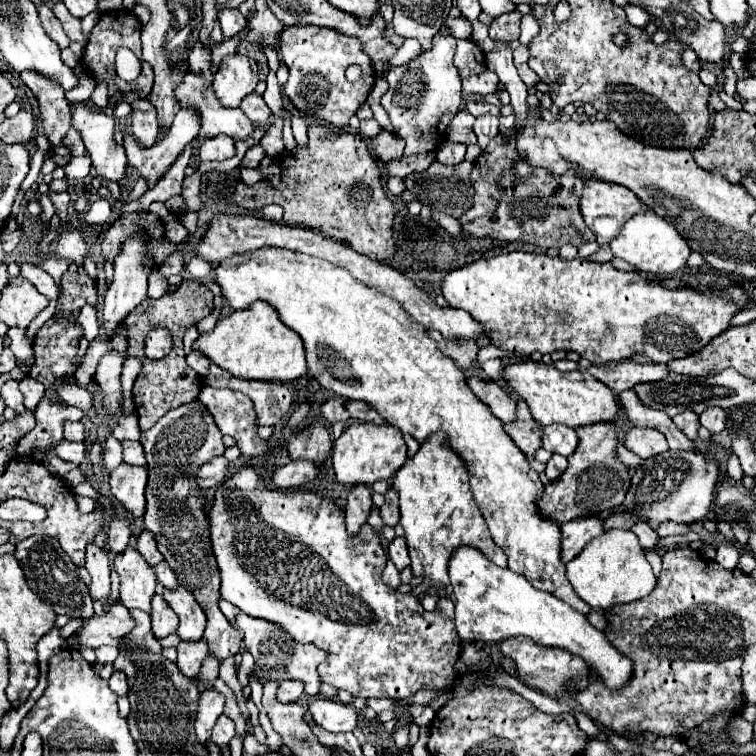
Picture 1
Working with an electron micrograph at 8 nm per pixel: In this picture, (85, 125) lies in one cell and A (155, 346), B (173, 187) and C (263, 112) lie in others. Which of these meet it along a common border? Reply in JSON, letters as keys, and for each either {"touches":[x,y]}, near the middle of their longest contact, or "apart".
{"A":"apart","B":"apart","C":"apart"}

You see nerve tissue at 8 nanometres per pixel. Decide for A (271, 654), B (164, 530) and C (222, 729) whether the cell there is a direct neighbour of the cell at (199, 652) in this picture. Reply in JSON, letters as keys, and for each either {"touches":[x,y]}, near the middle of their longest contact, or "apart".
{"A":"apart","B":{"touches":[207,644]},"C":"apart"}

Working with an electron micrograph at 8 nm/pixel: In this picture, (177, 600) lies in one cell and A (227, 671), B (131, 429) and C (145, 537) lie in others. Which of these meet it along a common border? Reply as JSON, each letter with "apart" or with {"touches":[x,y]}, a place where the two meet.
{"A":"apart","B":"apart","C":"apart"}

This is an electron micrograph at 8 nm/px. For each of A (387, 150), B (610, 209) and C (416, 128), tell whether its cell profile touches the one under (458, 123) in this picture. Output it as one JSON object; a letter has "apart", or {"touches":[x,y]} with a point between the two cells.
{"A":"apart","B":"apart","C":{"touches":[448,124]}}

